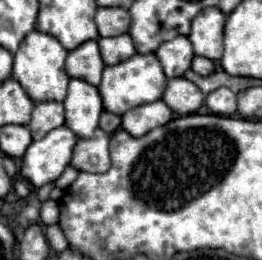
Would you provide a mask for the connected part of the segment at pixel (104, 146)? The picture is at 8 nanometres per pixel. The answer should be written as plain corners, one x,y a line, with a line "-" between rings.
96,130
94,138
88,140
78,140
74,146
74,156
72,156
72,166
82,172
106,172
110,170
110,154
108,154
108,142
110,134
104,130

